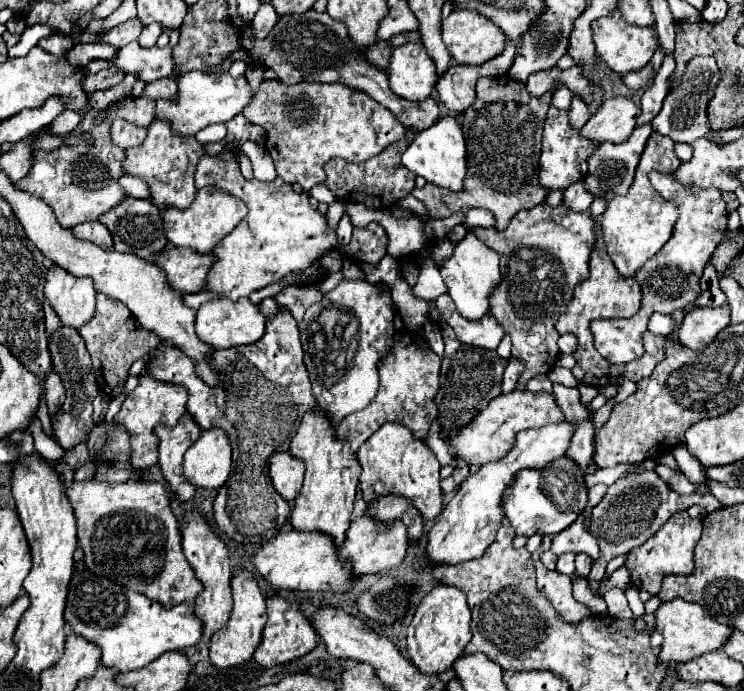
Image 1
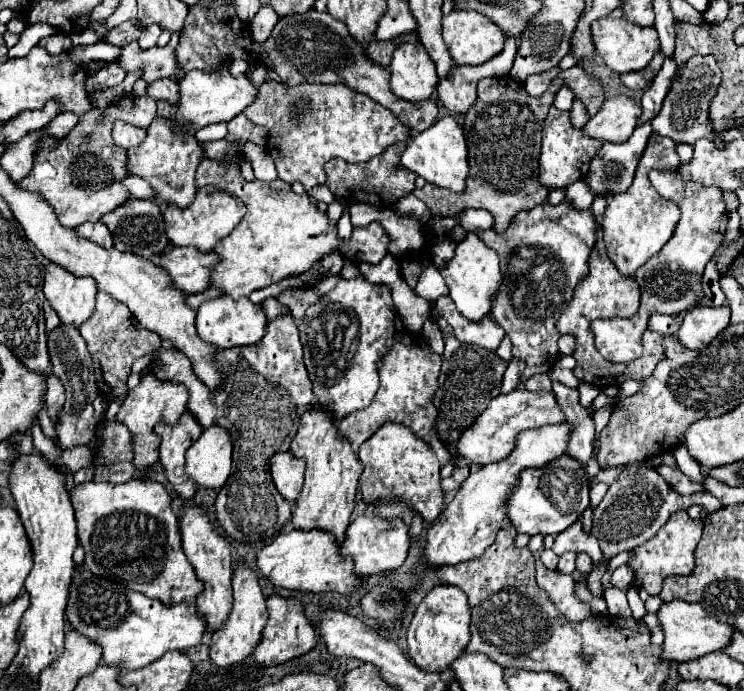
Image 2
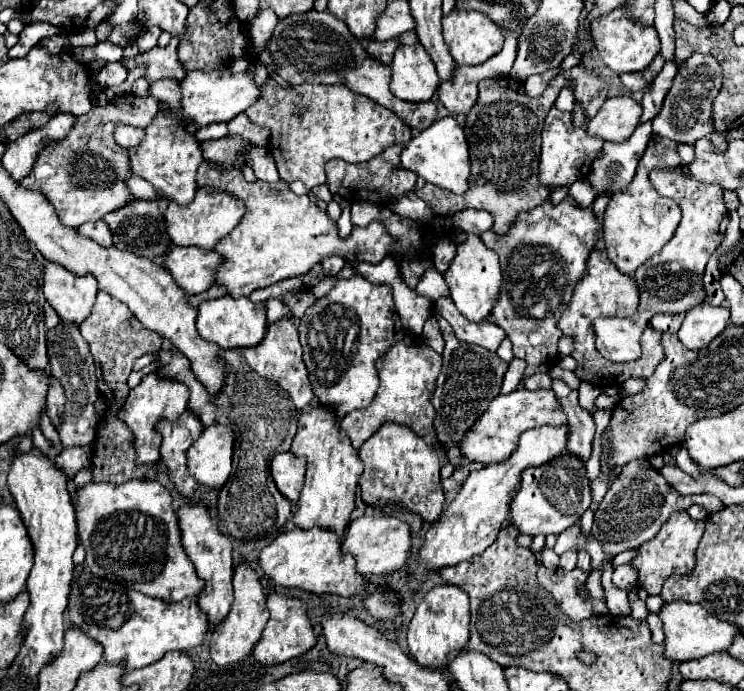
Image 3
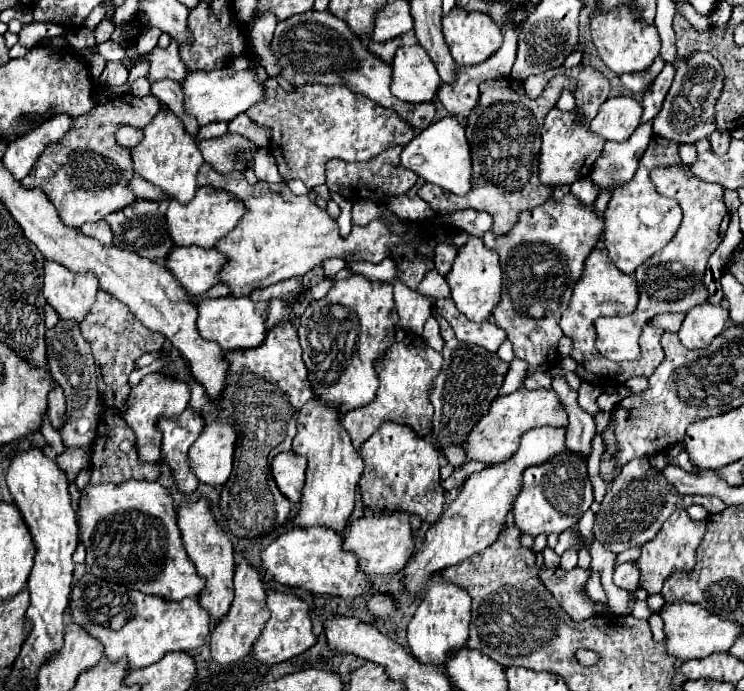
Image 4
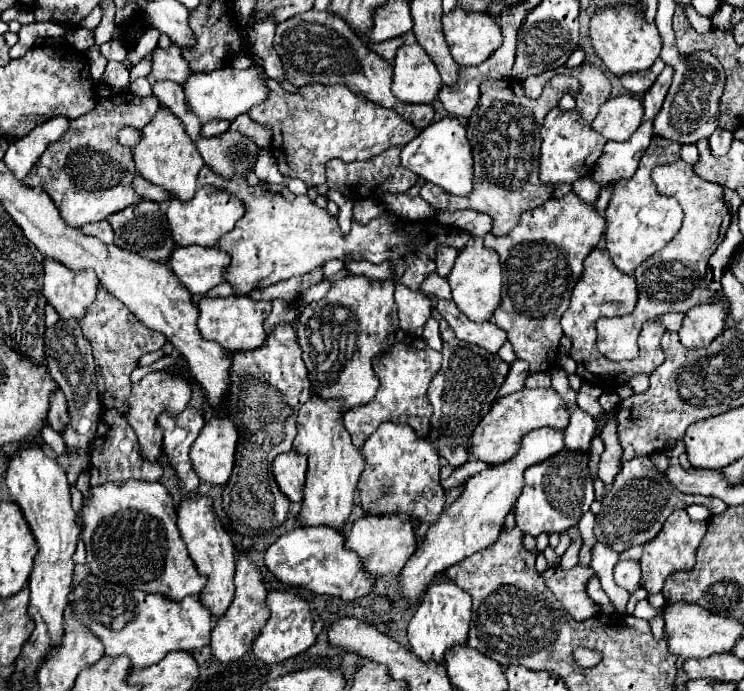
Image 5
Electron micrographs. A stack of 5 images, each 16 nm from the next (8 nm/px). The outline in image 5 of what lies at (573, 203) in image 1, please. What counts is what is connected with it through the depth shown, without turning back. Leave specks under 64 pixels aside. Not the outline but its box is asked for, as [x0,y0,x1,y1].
[574,176,600,204]

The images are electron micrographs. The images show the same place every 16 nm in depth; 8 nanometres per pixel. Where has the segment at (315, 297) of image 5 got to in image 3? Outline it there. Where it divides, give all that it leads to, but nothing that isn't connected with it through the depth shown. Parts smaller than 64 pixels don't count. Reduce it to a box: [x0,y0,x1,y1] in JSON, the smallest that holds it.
[310,276,336,298]

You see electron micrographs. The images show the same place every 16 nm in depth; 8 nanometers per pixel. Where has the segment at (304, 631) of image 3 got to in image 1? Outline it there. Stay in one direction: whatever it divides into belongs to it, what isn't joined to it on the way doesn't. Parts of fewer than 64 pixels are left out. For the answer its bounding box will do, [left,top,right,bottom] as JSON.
[254,596,318,668]

